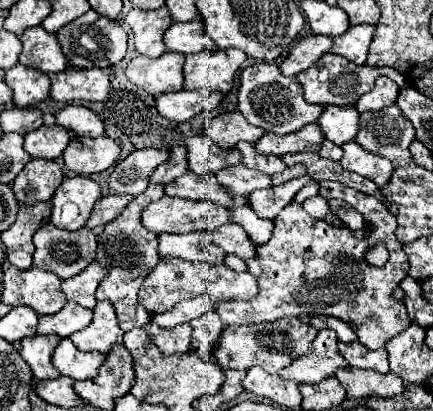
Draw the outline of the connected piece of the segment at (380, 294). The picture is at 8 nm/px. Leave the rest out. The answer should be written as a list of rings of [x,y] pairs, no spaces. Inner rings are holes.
[[[359,193],[359,197],[363,201],[359,201],[359,211],[365,215],[367,227],[369,227],[369,235],[365,239],[357,239],[353,235],[351,229],[339,229],[333,225],[327,225],[321,219],[313,219],[309,217],[303,207],[299,203],[291,203],[283,209],[283,213],[279,213],[275,217],[275,229],[273,229],[273,237],[265,243],[257,247],[257,255],[247,261],[249,273],[251,275],[259,275],[259,287],[261,293],[259,297],[243,303],[243,301],[225,301],[225,303],[217,303],[215,311],[219,313],[223,325],[253,325],[253,323],[267,323],[267,321],[275,321],[279,317],[299,317],[299,315],[333,315],[339,317],[343,321],[347,321],[353,331],[357,333],[359,343],[363,343],[367,349],[381,349],[387,345],[387,341],[395,335],[399,335],[403,329],[407,329],[407,325],[411,325],[411,319],[407,317],[407,309],[403,303],[395,301],[391,297],[391,293],[399,287],[399,283],[407,277],[407,269],[409,269],[409,261],[407,255],[403,251],[403,245],[395,239],[393,231],[397,227],[395,215],[387,213],[387,207],[369,195]],[[377,241],[383,241],[389,249],[389,261],[385,263],[383,269],[369,269],[363,261],[363,253],[375,245]]]

